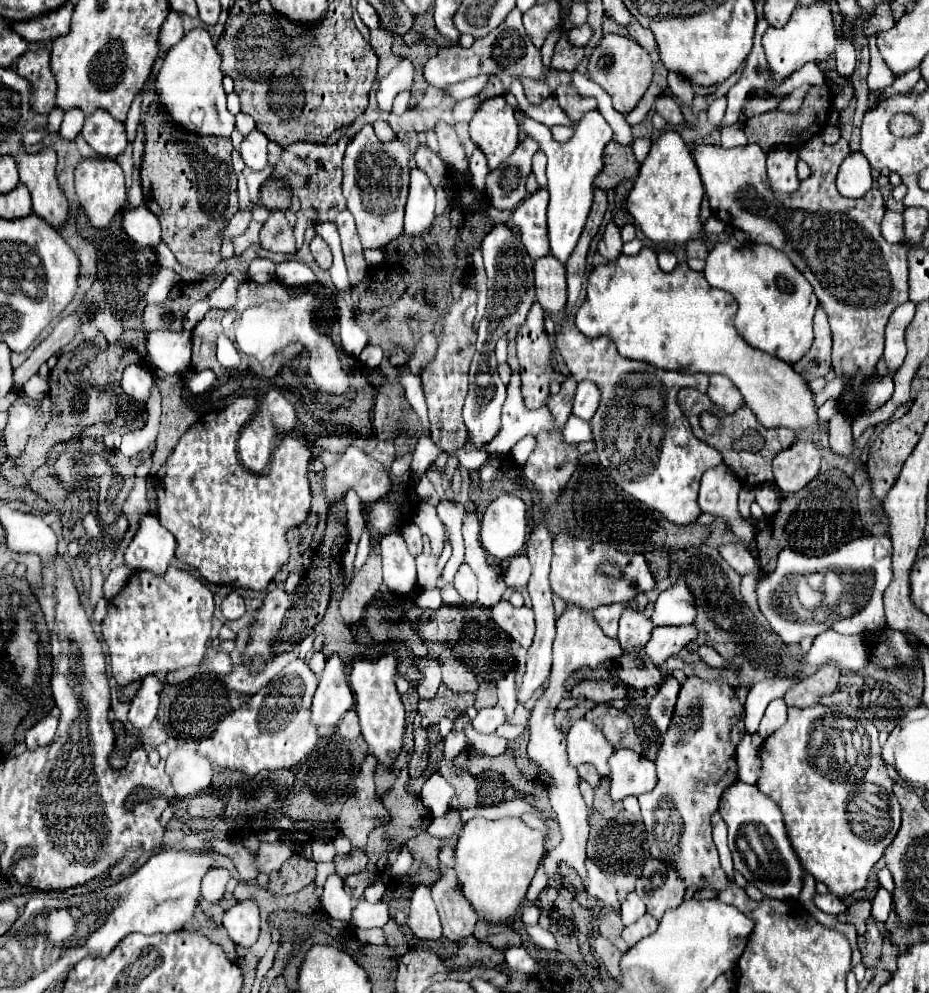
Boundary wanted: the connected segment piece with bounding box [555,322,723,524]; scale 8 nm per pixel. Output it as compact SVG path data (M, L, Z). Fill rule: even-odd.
M563 322L555 336L555 346L561 352L569 372L575 380L595 380L603 392L603 400L591 420L593 426L593 442L599 454L601 464L611 474L611 478L635 500L659 510L673 524L693 524L703 512L697 504L699 482L705 470L721 464L721 454L709 444L701 442L693 436L689 420L683 416L677 404L677 392L681 388L695 388L699 392L707 392L709 376L707 374L685 374L659 370L651 364L625 358L617 352L613 340L609 336L587 338L579 332L573 322Z

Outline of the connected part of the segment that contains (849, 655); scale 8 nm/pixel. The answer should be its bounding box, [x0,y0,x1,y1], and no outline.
[805,630,869,672]

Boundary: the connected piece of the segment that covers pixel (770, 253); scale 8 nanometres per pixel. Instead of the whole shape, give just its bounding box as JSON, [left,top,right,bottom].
[703,242,819,364]

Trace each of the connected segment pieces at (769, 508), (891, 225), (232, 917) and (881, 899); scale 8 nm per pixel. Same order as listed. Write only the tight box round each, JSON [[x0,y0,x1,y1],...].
[[757,484,779,516],[881,210,903,244],[223,900,259,946],[871,888,893,922]]

